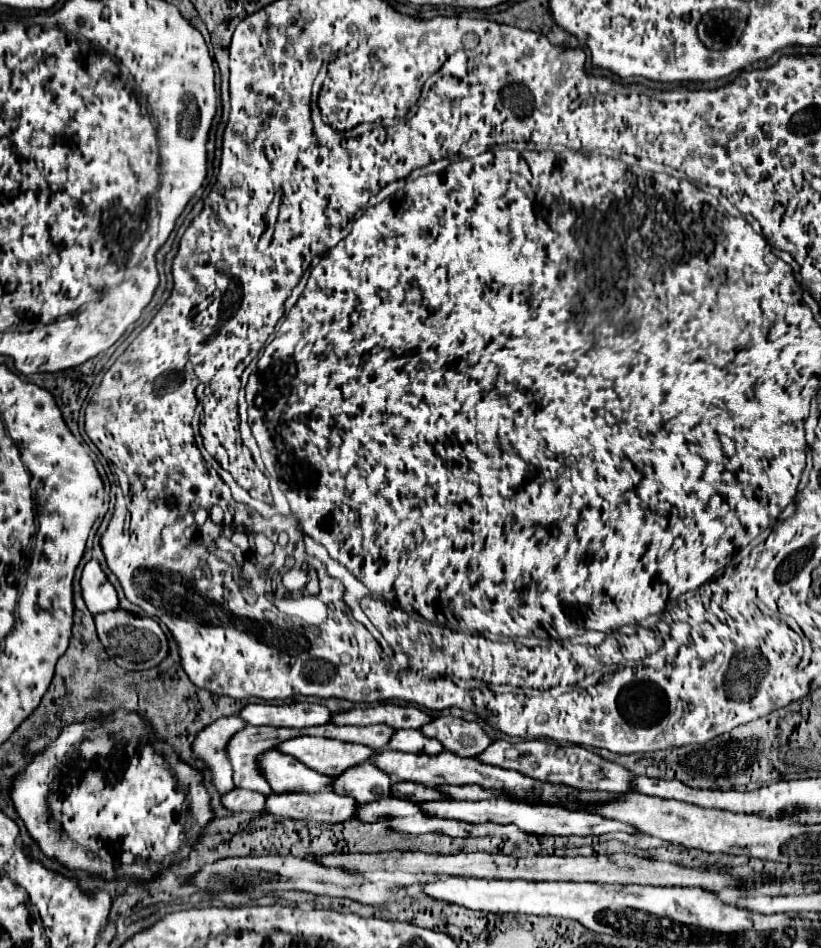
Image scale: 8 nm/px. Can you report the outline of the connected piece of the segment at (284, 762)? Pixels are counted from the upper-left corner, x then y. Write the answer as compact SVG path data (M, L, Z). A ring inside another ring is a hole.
M265 751L257 757L259 771L265 775L265 781L271 785L275 793L285 791L303 791L303 793L315 793L315 791L329 791L331 777L321 775L291 755L285 755L281 751Z

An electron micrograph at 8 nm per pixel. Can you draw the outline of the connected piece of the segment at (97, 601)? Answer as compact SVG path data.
M91 559L81 573L81 595L83 601L87 605L87 609L97 615L97 613L105 613L105 611L113 611L119 607L117 601L117 593L113 589L113 585L107 581L105 573L101 571L99 563L95 559Z

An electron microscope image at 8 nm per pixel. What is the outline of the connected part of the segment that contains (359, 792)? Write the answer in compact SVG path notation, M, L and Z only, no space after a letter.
M361 763L359 767L349 767L345 775L333 777L333 791L349 795L359 803L377 801L391 795L391 777L371 763Z

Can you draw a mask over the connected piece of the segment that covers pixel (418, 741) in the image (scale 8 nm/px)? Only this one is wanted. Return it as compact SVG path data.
M393 731L393 739L389 739L389 749L405 751L405 753L427 753L437 755L443 751L443 745L437 739L425 737L421 731Z

